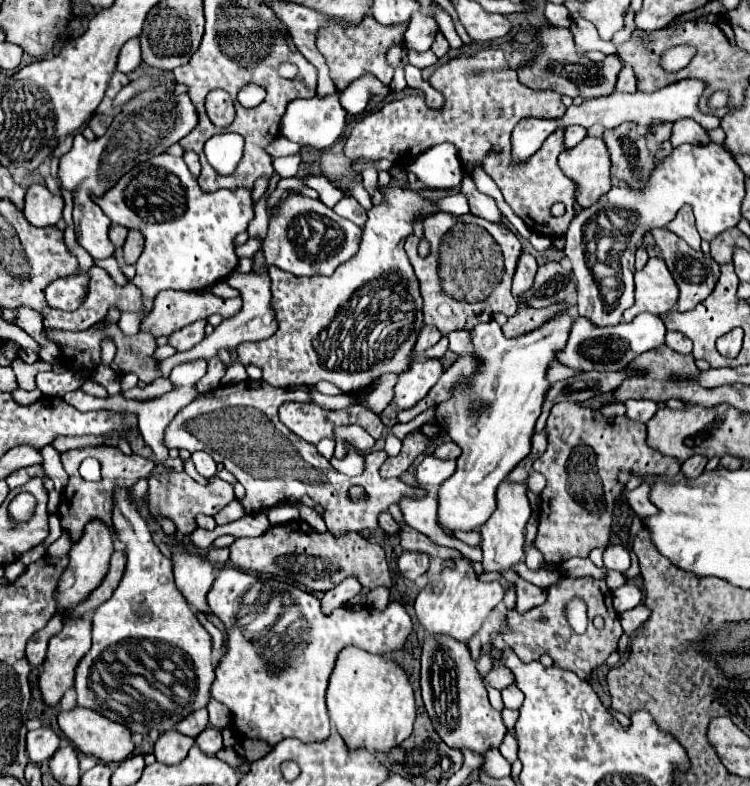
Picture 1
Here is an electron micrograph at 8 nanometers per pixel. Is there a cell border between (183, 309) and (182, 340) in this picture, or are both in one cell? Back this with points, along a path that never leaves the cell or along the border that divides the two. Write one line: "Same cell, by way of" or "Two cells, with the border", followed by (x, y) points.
Two cells, with the border (169, 337), (177, 330), (181, 330), (183, 326), (187, 326), (187, 324), (192, 324), (200, 319), (207, 319)

